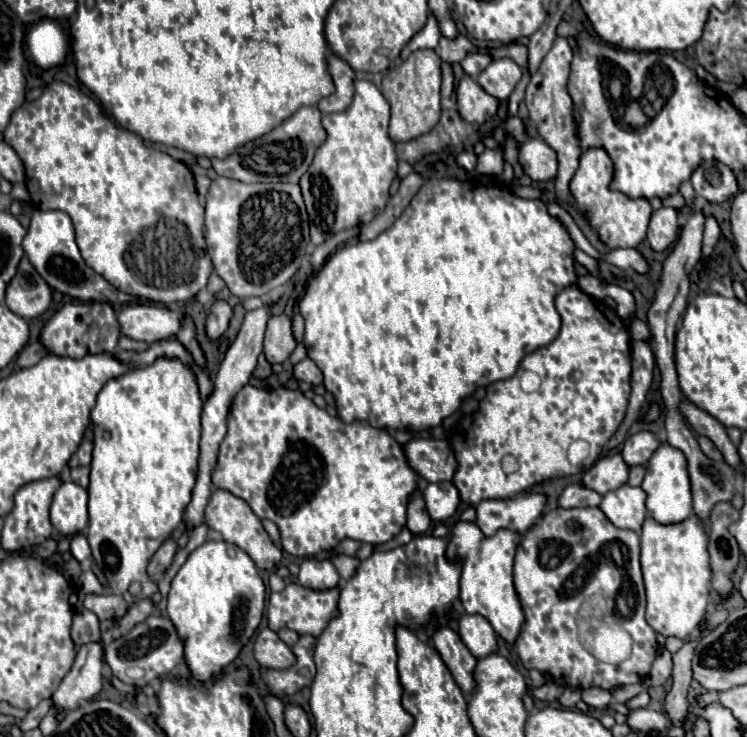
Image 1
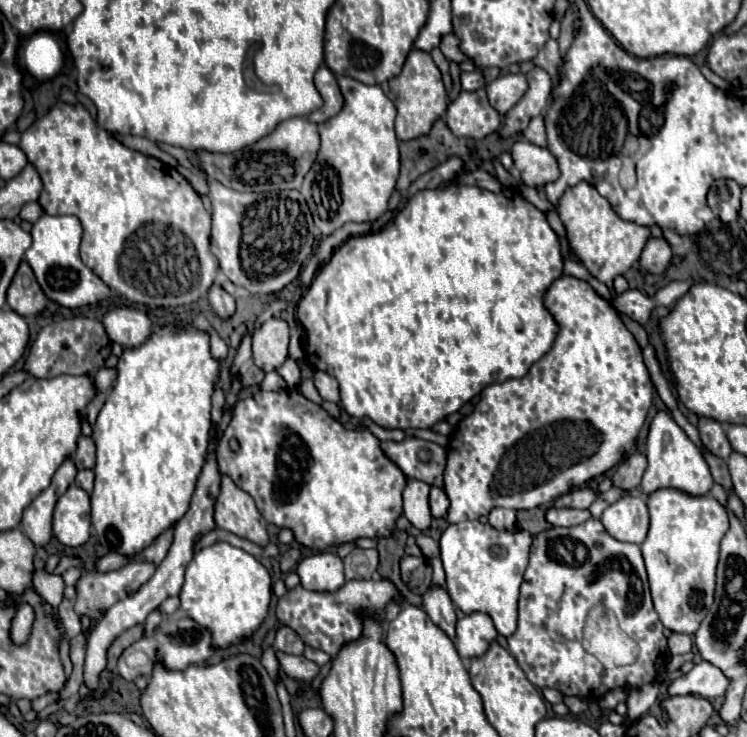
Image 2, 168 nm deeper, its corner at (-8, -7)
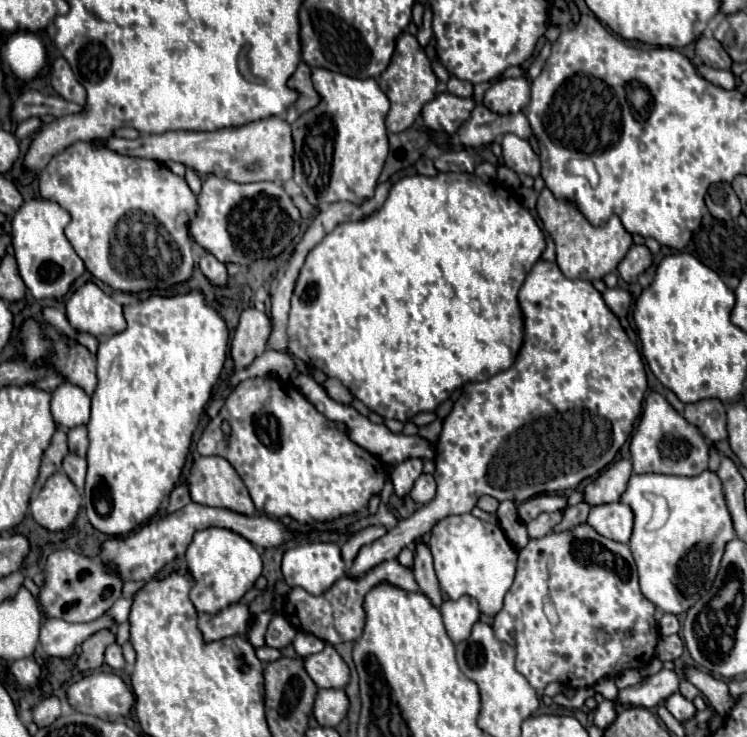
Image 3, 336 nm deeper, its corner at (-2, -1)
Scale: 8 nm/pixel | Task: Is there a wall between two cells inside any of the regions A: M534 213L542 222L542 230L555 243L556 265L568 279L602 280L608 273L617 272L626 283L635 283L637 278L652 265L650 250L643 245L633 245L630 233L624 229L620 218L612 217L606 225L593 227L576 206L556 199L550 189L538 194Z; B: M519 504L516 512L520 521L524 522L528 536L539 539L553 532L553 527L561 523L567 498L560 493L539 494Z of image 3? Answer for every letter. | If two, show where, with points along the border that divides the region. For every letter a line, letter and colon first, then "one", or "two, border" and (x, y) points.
A: two, border (633, 245), (617, 264), (617, 271)
B: two, border (561, 511), (559, 509), (550, 512), (544, 511), (531, 518), (525, 524)

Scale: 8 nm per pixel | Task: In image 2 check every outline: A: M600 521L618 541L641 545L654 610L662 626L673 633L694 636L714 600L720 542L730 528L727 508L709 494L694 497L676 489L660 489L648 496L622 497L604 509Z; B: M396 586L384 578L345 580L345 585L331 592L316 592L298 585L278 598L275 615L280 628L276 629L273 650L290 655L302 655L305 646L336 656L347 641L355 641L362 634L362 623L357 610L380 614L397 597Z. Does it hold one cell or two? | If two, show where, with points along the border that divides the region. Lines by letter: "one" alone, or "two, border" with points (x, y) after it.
A: two, border (645, 496), (649, 518), (647, 534), (641, 544)
B: two, border (280, 626), (289, 626), (305, 645)

